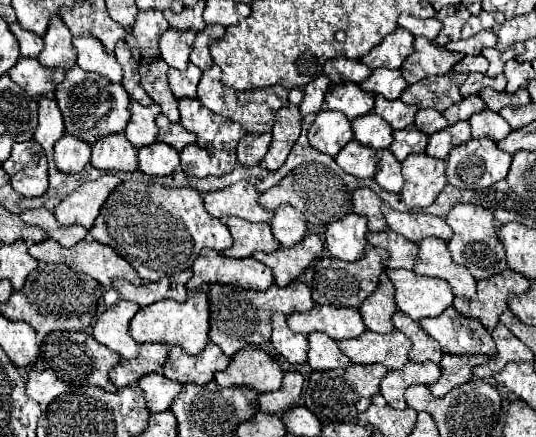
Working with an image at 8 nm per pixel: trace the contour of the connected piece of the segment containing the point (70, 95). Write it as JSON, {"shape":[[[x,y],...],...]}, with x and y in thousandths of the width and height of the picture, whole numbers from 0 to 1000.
{"shape":[[[136,151],[121,165],[118,188],[103,201],[103,224],[110,233],[110,247],[121,275],[121,297],[166,330],[174,330],[192,307],[229,302],[241,279],[237,243],[244,224],[237,220],[229,197],[207,188],[188,169],[159,165],[147,151]]]}

